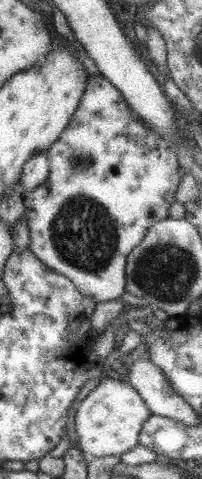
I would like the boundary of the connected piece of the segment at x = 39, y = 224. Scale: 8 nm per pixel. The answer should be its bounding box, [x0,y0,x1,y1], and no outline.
[22,74,182,303]

